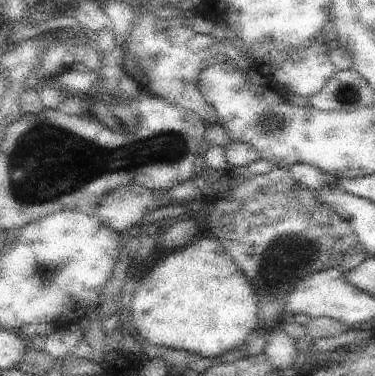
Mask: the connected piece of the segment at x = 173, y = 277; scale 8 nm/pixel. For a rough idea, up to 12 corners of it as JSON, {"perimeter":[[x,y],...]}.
{"perimeter":[[212,234],[135,286],[135,334],[216,358],[259,326],[256,287]]}

